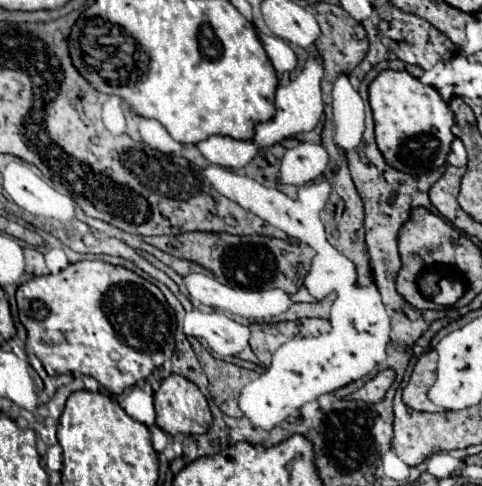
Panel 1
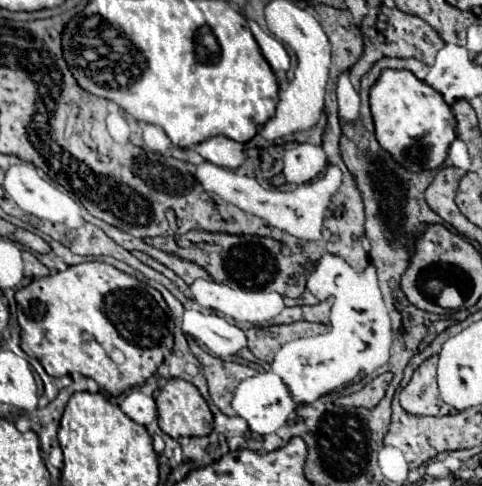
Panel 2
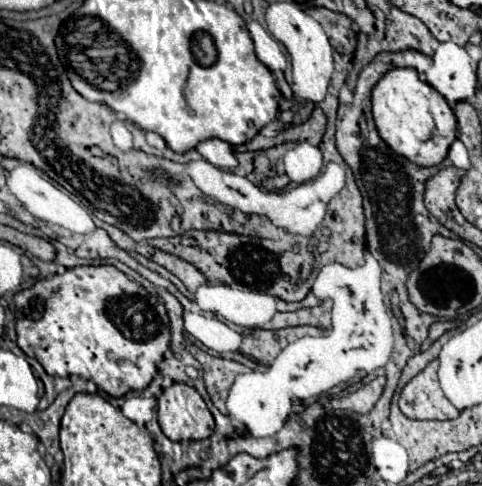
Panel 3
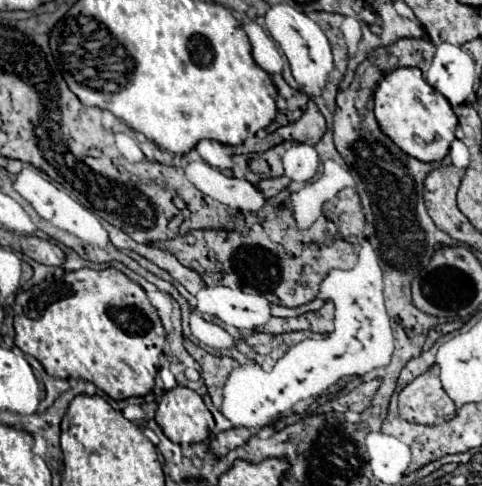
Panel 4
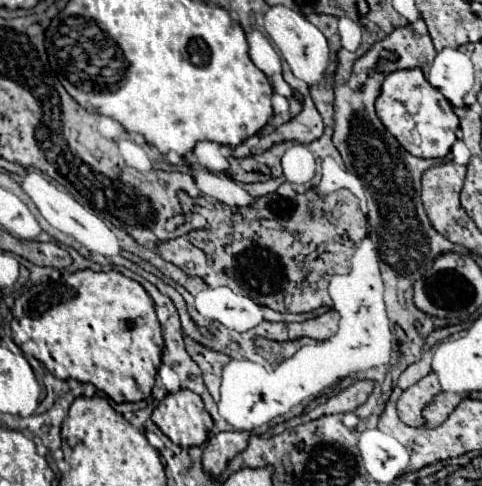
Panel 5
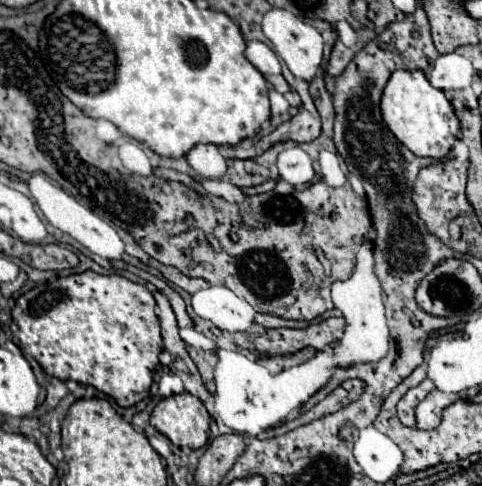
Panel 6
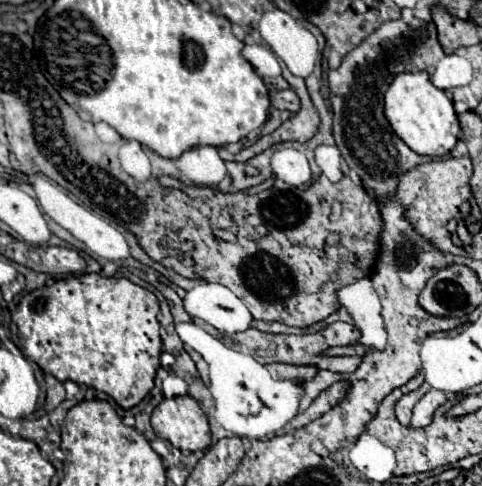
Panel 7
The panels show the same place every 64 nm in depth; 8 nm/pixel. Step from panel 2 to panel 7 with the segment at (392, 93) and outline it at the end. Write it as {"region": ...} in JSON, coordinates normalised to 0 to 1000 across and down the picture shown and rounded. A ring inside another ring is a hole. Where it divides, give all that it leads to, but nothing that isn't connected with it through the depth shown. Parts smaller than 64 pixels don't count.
{"region":[[[884,148],[826,152],[797,198],[797,235],[813,255],[813,267],[826,276],[826,284],[867,317],[913,325],[934,317],[950,292],[954,255],[942,214],[921,193],[921,185],[905,181],[892,169],[892,156]]]}

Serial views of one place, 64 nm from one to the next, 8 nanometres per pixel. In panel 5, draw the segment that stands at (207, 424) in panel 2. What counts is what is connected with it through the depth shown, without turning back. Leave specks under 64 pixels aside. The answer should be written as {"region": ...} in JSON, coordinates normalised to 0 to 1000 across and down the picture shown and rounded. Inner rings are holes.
{"region":[[[398,802],[349,811],[320,840],[315,868],[369,918],[419,918],[444,877],[419,819]]]}

